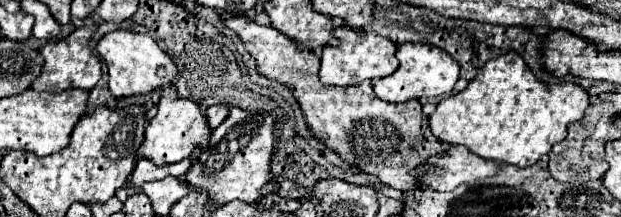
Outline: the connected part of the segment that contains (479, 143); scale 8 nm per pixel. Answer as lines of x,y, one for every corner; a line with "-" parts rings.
510,51
502,57
490,59
470,85
450,97
444,97
436,111
430,115
430,129
436,139
450,145
466,145
472,153
492,159
498,163
510,163
516,167
534,165
542,155
546,155
554,143
562,141
568,133
568,125
580,121
588,107
588,93
576,83
542,83
526,65
524,57

